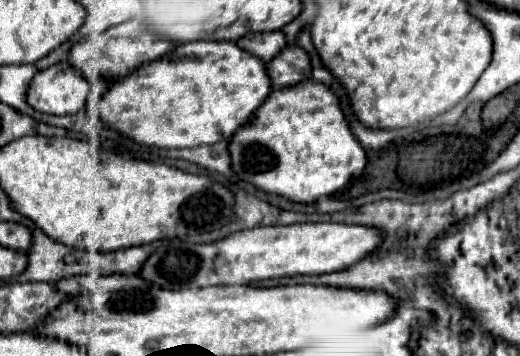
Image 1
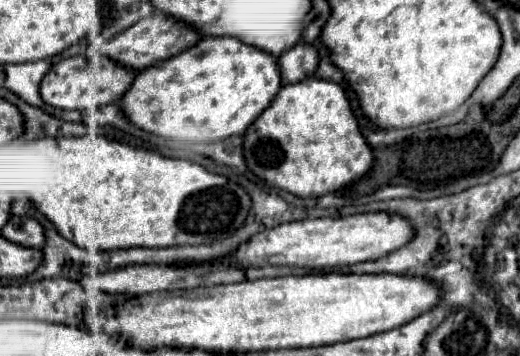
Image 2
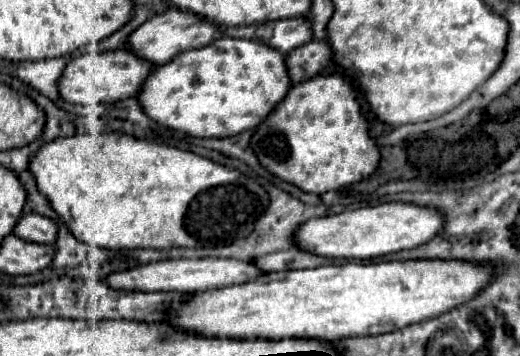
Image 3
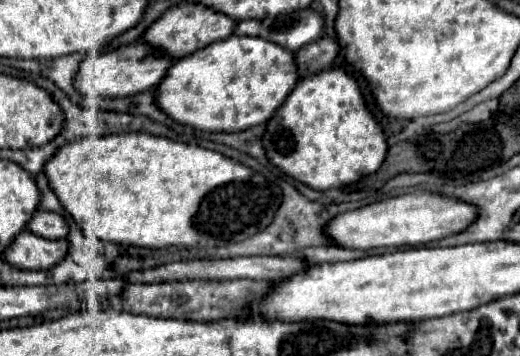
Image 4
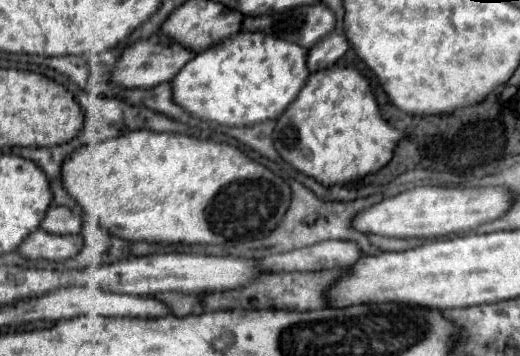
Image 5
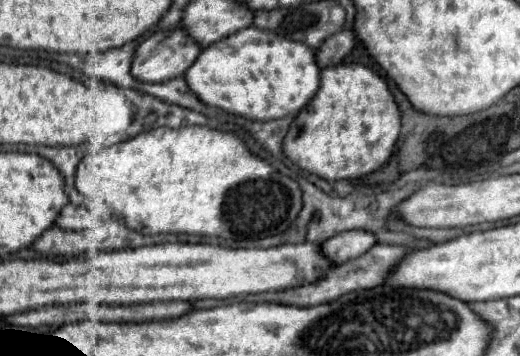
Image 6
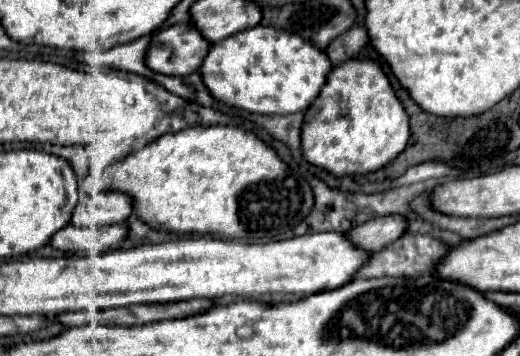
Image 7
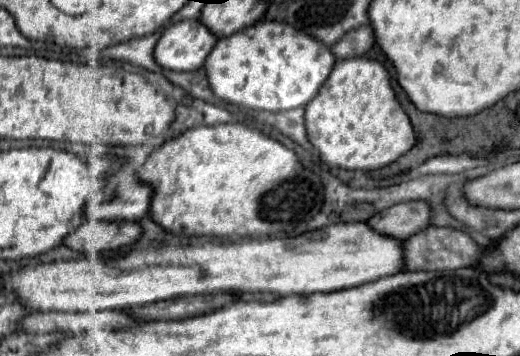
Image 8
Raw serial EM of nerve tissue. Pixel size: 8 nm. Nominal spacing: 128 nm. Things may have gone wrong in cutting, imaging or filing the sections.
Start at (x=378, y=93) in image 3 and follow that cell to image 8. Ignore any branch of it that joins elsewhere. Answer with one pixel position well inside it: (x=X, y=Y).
(x=461, y=39)

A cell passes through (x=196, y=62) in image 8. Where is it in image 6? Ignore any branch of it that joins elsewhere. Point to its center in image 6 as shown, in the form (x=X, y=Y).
(x=165, y=56)

